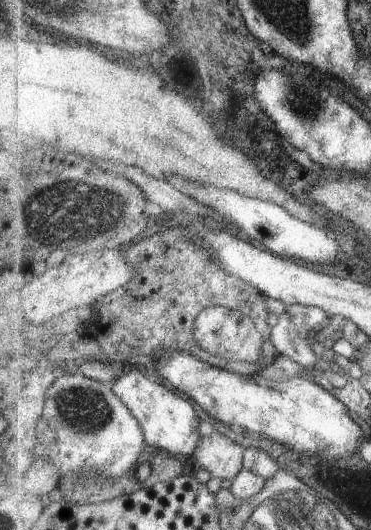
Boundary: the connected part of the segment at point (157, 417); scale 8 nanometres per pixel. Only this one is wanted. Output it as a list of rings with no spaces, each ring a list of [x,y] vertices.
[[[124,366],[119,380],[113,382],[113,392],[117,393],[141,422],[149,448],[162,454],[193,459],[193,452],[199,446],[202,437],[199,432],[201,419],[197,417],[195,404],[191,404],[191,400],[185,400],[183,396],[171,392],[167,387],[167,384],[163,386],[147,378],[143,369],[139,367]]]

